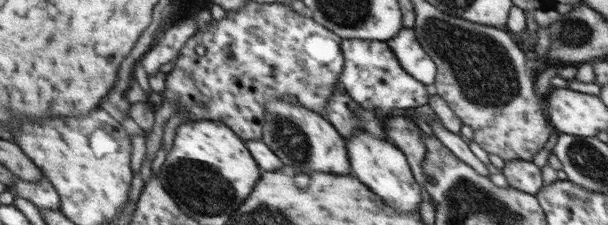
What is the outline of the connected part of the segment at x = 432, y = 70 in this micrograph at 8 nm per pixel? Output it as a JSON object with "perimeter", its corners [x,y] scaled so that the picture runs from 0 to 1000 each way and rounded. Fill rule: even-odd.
{"perimeter":[[[664,124],[648,173],[638,178],[637,196],[650,231],[663,302],[684,356],[707,378],[720,351],[720,293],[696,213],[679,124]]]}

